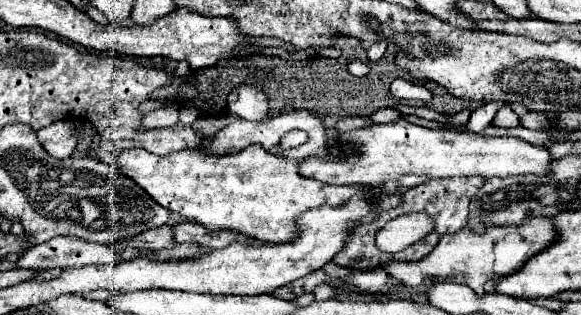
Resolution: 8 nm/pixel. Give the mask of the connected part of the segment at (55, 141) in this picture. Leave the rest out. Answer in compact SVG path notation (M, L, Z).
M59 120L53 122L47 128L41 128L37 132L39 142L43 144L43 148L53 156L53 158L69 158L79 144L79 132L77 126L69 120Z

